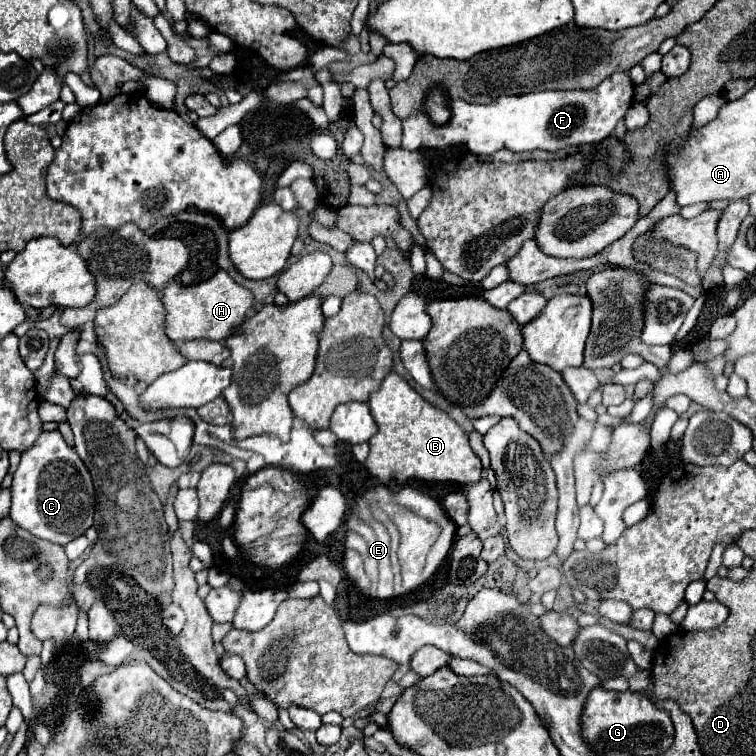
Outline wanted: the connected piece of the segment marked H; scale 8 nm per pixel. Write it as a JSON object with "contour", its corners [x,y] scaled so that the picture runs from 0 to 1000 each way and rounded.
{"contour":[[[290,357],[282,368],[258,378],[239,378],[229,373],[213,384],[213,394],[221,410],[221,421],[218,421],[221,444],[229,452],[242,452],[255,447],[298,450],[300,444],[316,439],[319,429],[332,415],[337,399],[335,389],[327,381],[311,376],[311,370],[306,370],[306,365],[295,357]]]}

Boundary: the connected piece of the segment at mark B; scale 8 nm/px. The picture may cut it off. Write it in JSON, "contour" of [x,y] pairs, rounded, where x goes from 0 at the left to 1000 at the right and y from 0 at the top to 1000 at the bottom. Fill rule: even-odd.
{"contour":[[[517,492],[507,503],[504,513],[496,521],[491,521],[488,540],[501,569],[488,582],[488,603],[483,608],[483,619],[488,622],[488,627],[512,640],[512,646],[530,646],[533,643],[530,638],[538,638],[544,632],[573,638],[607,638],[607,640],[626,640],[636,632],[639,614],[634,603],[623,595],[618,574],[610,569],[610,563],[591,545],[562,532],[528,495]]]}

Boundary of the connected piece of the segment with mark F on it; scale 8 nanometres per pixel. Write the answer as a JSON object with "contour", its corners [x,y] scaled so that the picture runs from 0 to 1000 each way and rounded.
{"contour":[[[813,95],[784,119],[721,119],[689,127],[660,127],[649,138],[634,140],[612,132],[594,132],[597,161],[575,167],[565,151],[552,146],[533,161],[533,196],[594,196],[618,190],[626,204],[649,204],[663,196],[676,201],[742,198],[747,193],[790,190],[803,183],[837,138],[837,108],[832,95]]]}

